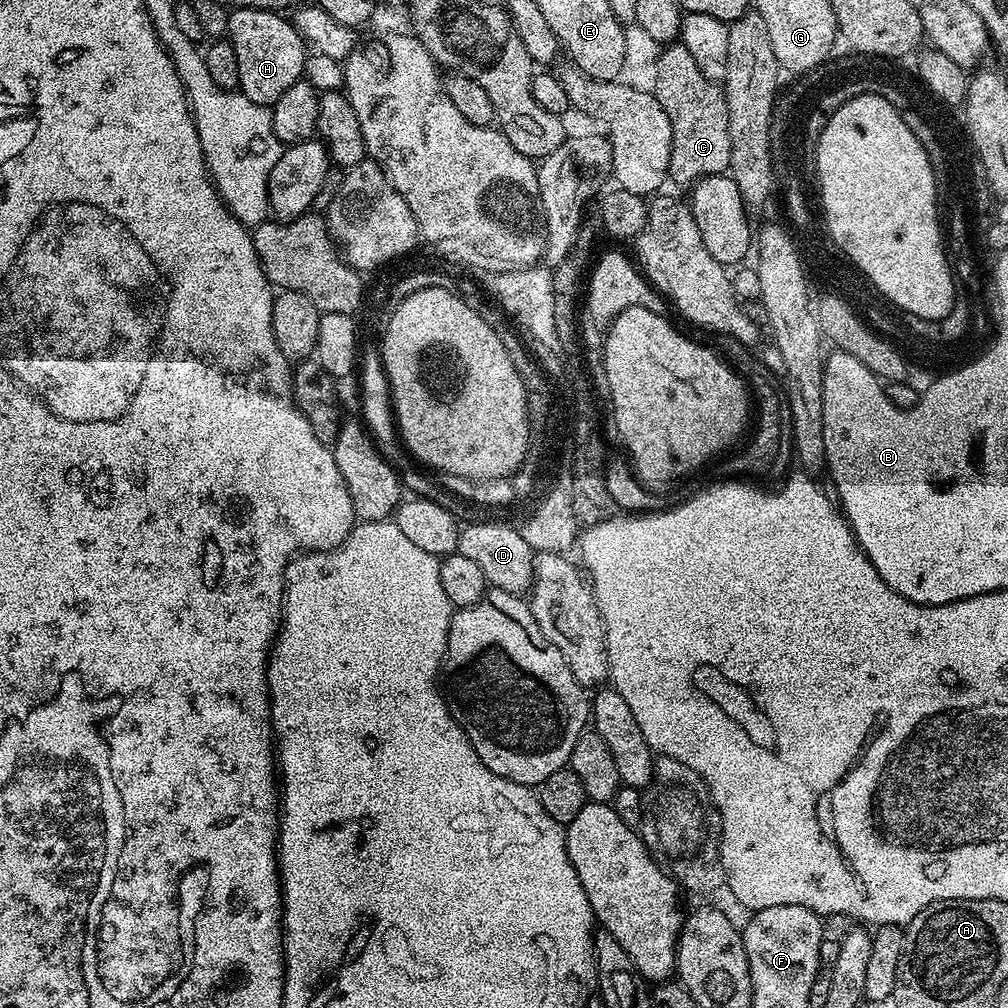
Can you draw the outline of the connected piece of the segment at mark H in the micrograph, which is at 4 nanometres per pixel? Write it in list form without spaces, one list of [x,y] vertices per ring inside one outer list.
[[[232,8],[229,11],[226,39],[234,46],[234,54],[238,58],[239,91],[243,92],[246,98],[250,98],[250,102],[258,102],[265,106],[276,104],[278,98],[282,98],[282,94],[286,94],[286,90],[290,90],[290,86],[294,86],[294,82],[303,77],[306,41],[295,23],[284,16],[287,15],[266,8]]]

